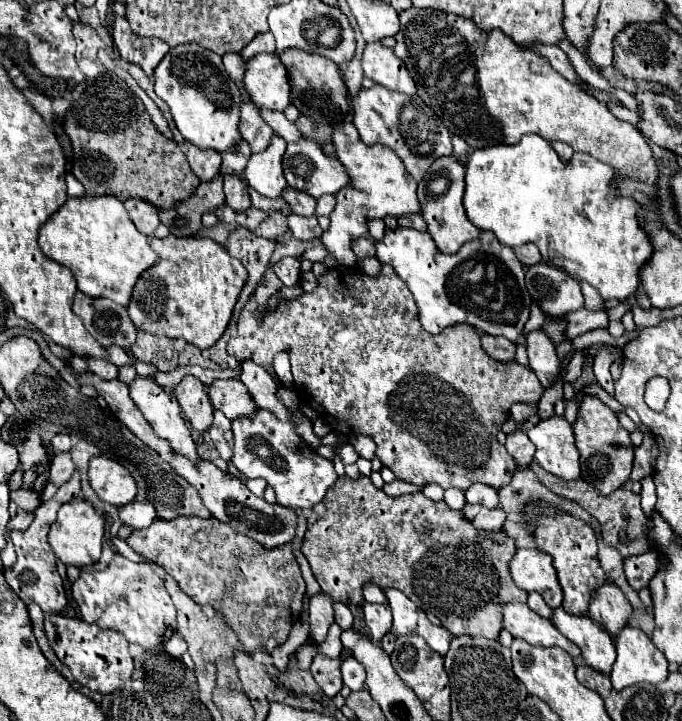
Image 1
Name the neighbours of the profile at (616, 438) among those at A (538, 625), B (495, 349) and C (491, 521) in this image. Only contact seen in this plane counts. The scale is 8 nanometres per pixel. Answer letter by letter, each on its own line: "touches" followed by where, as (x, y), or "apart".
A: apart
B: apart
C: apart

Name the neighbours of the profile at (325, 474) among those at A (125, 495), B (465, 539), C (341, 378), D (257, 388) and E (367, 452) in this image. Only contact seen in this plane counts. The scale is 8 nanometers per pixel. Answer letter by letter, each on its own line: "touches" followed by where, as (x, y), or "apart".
A: apart
B: touches (323, 495)
C: apart
D: touches (274, 415)
E: apart

